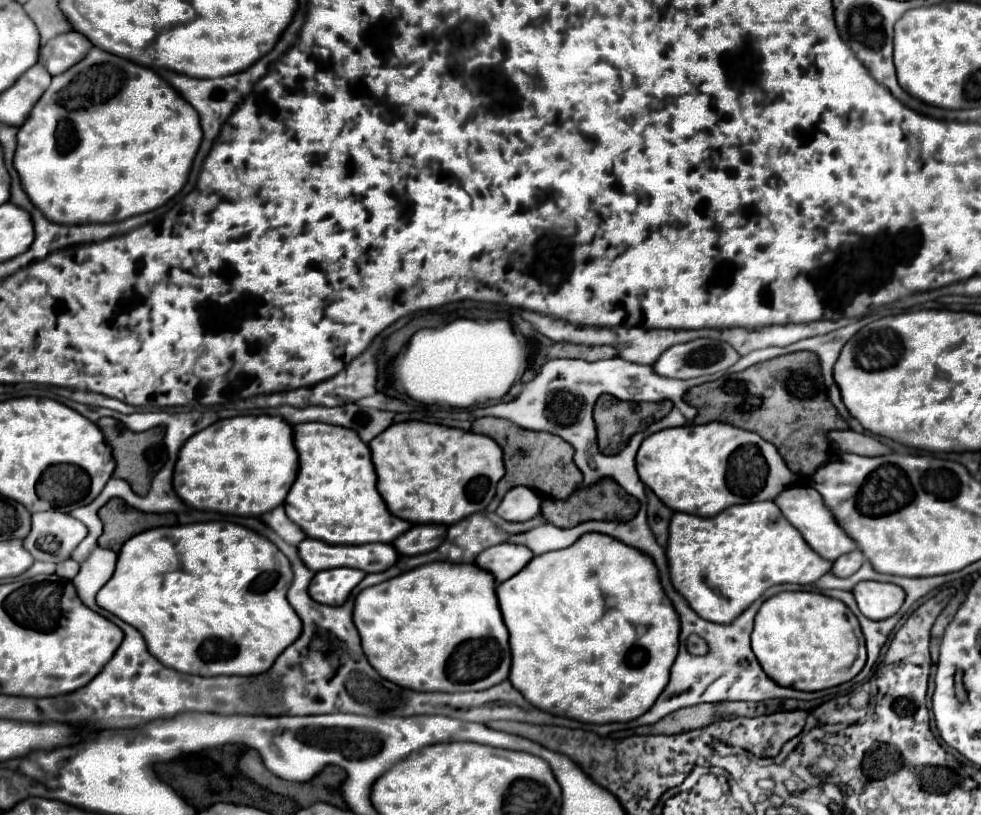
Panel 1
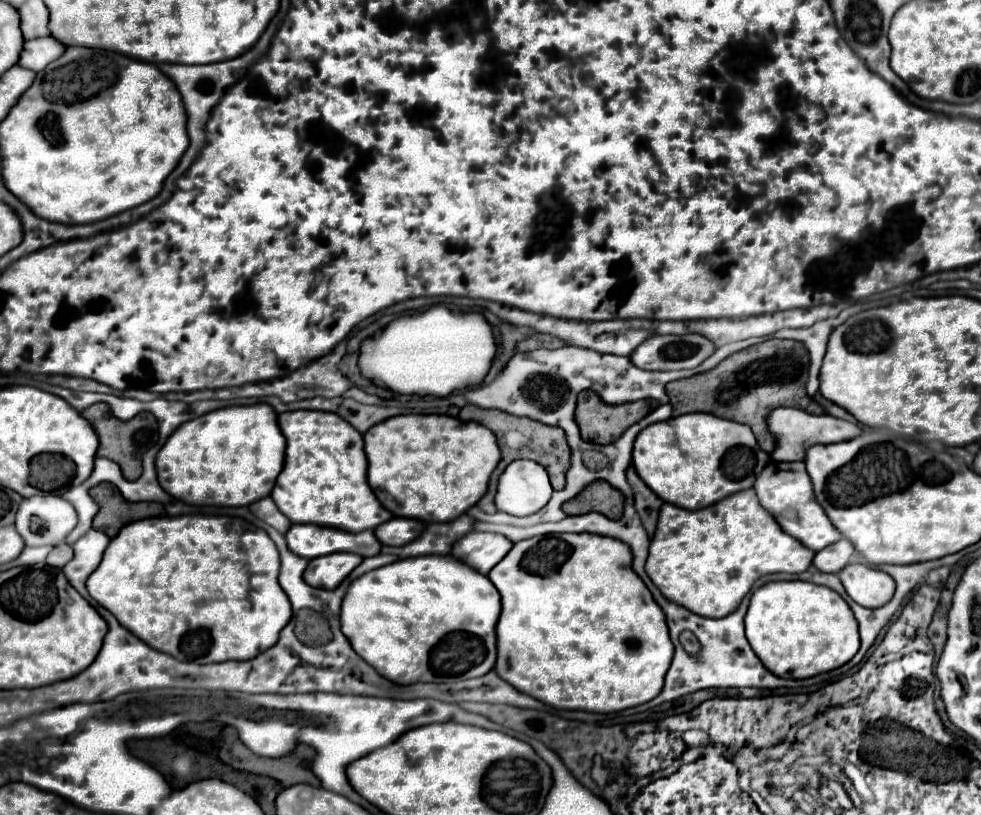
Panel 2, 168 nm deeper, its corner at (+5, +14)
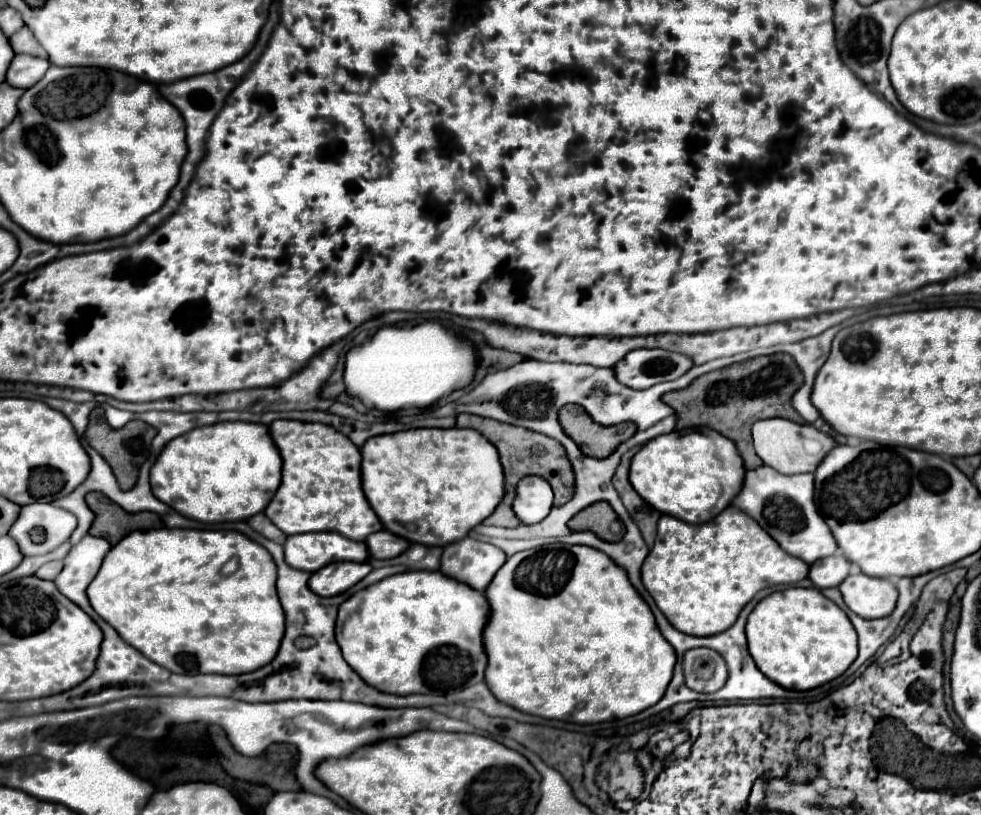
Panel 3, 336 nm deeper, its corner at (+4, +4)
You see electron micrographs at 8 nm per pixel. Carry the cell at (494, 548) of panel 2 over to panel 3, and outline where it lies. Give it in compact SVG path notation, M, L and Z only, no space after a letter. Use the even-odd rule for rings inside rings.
M466 537L444 547L440 571L482 593L504 561L506 555L498 547Z

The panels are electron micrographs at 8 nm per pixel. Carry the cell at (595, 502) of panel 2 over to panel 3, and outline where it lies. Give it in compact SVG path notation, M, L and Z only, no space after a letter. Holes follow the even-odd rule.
M600 501L600 503L586 507L578 515L574 515L574 523L568 523L568 527L574 527L574 531L592 531L604 541L618 541L624 531L618 531L618 533L616 529L612 531L612 523L616 521L618 517L614 509L608 503Z

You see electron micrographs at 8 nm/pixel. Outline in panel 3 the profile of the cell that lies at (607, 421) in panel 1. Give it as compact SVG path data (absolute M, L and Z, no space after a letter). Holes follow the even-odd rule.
M580 405L562 407L558 411L558 421L566 435L570 435L570 439L574 439L580 451L588 457L608 457L620 443L636 433L634 423L620 423L610 427L594 423Z

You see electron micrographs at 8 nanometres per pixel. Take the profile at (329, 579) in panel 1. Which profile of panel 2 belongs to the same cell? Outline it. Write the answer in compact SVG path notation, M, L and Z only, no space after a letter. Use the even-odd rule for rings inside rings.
M331 553L325 557L311 559L305 569L305 581L311 587L333 589L337 587L363 559L355 553Z

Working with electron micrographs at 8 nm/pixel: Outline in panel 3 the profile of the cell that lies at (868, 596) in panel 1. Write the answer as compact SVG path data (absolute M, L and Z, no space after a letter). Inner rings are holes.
M864 573L848 575L840 585L840 593L844 597L844 603L864 619L890 615L898 599L898 589L892 581L868 577Z

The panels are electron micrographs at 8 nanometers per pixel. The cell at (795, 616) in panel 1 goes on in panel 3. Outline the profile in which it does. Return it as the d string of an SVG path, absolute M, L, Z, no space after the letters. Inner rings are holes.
M790 587L764 597L746 623L748 649L758 669L784 689L808 691L840 677L858 655L858 635L846 613L818 589Z

